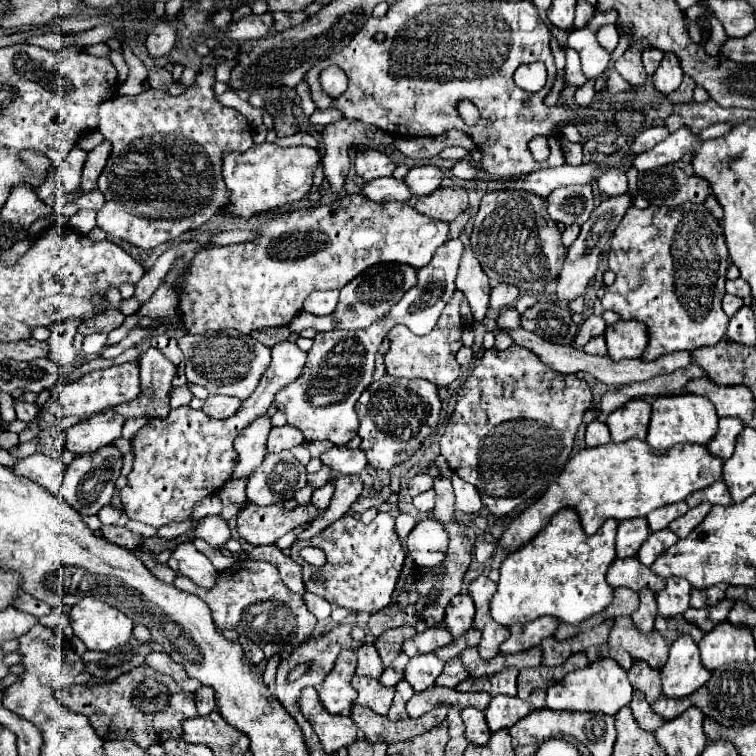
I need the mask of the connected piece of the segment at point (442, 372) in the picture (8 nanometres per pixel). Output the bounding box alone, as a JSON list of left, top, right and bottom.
[385,292,463,386]

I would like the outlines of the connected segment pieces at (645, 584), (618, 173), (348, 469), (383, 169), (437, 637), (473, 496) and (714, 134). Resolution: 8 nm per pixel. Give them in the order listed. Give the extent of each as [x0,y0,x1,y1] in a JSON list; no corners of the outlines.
[[607,558,665,592],[597,168,627,198],[321,446,367,474],[355,150,397,182],[403,626,453,658],[451,474,483,514],[699,124,731,140]]

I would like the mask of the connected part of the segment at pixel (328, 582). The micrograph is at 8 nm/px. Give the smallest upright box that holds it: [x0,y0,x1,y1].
[291,512,405,614]

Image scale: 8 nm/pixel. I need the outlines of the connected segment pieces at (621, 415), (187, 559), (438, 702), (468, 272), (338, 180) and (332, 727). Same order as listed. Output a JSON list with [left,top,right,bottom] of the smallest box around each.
[[607,400,651,442],[167,542,217,588],[407,686,491,718],[455,248,491,322],[323,118,395,192],[301,688,357,754]]

